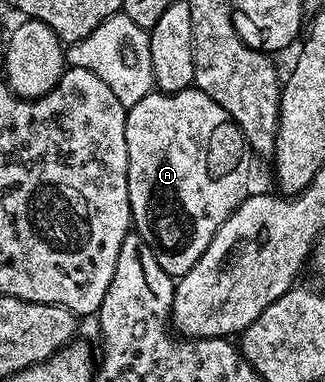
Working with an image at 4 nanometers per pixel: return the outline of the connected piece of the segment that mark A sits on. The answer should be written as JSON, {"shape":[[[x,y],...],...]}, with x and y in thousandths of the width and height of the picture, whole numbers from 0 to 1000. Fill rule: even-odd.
{"shape":[[[582,228],[554,241],[492,241],[468,236],[452,251],[434,257],[409,280],[391,285],[391,317],[385,319],[385,382],[397,403],[397,435],[391,437],[391,474],[397,476],[397,539],[403,542],[403,584],[412,605],[425,607],[431,623],[471,654],[495,707],[508,707],[529,728],[566,723],[588,699],[631,665],[631,644],[643,644],[649,615],[668,597],[717,560],[717,550],[763,510],[760,458],[772,450],[775,401],[748,346],[723,325],[723,312],[708,304],[643,246],[631,246],[606,228]]]}

